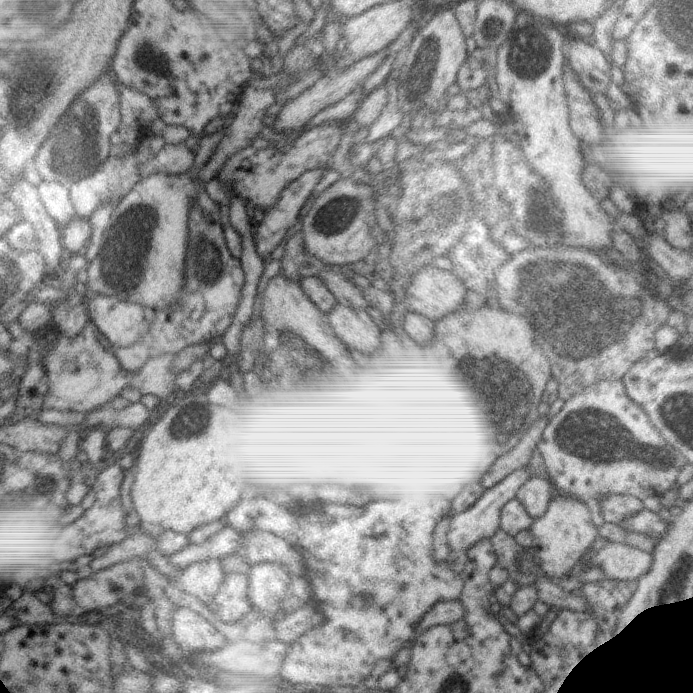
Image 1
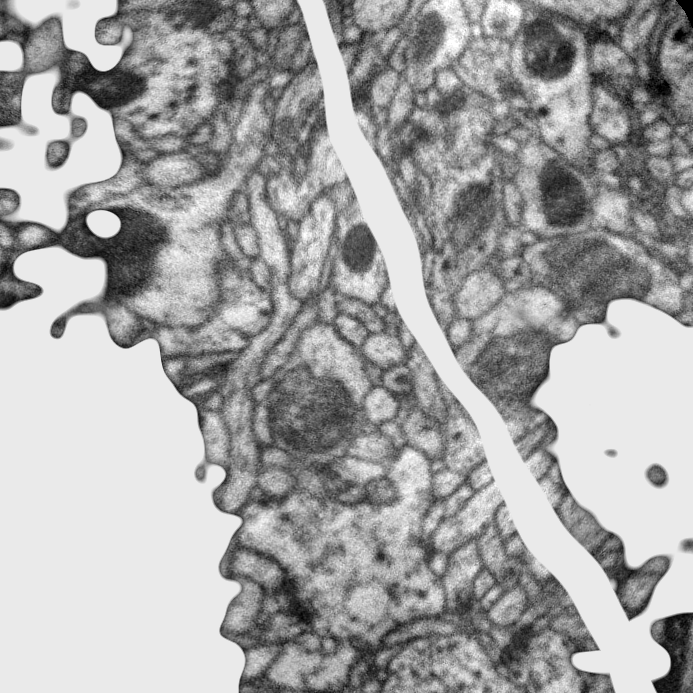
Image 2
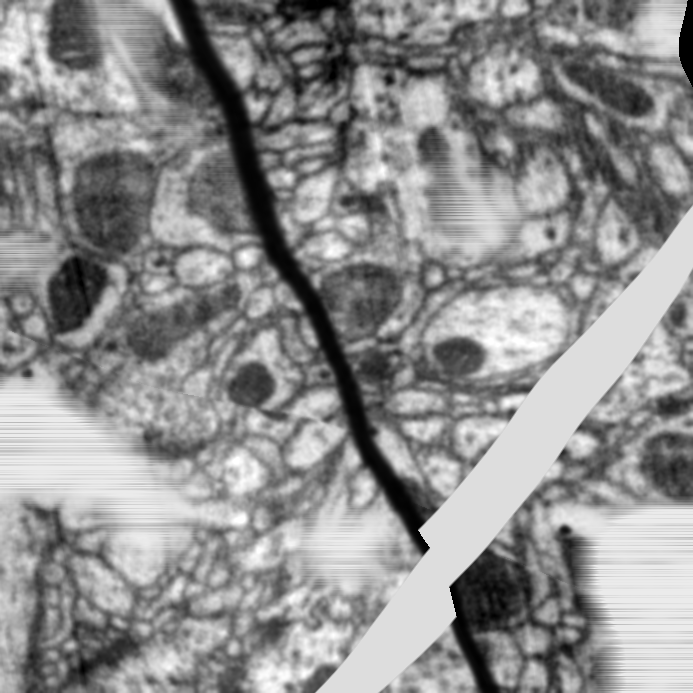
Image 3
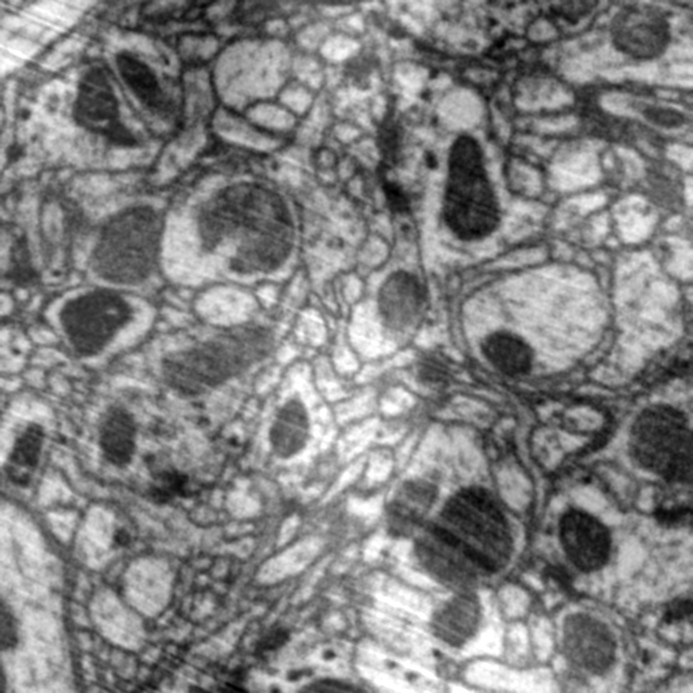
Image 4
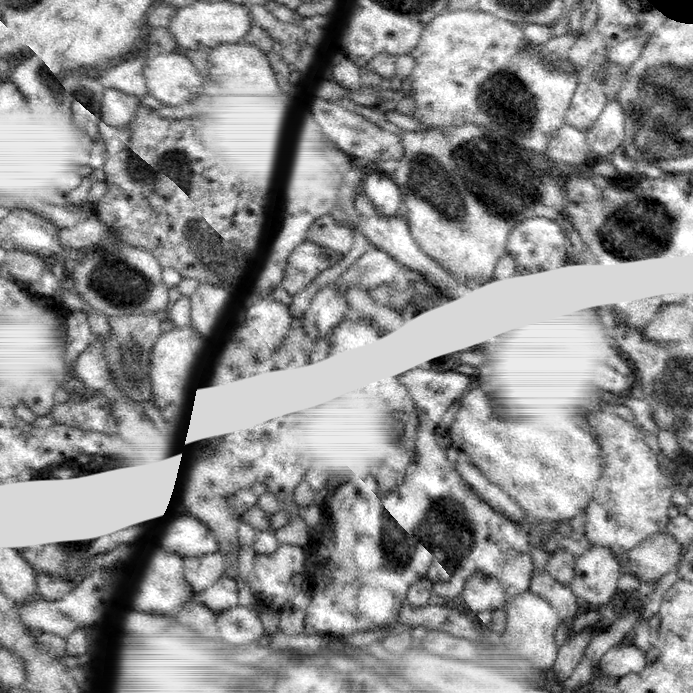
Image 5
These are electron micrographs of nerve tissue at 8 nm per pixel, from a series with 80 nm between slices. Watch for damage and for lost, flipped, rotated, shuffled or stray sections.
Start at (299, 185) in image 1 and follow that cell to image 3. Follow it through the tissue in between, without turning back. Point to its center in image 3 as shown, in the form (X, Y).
(313, 441)

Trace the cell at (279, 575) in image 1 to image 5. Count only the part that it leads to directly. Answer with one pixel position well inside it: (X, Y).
(531, 622)

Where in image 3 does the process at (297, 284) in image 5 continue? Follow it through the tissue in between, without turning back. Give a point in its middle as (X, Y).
(295, 349)

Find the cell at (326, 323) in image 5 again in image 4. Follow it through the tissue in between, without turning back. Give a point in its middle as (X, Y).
(343, 359)

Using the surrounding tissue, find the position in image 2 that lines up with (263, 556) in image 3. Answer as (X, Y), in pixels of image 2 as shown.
(285, 115)

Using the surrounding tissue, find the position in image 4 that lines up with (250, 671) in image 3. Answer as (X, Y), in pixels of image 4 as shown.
(251, 683)

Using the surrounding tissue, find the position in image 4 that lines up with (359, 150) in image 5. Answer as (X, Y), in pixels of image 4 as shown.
(342, 520)

